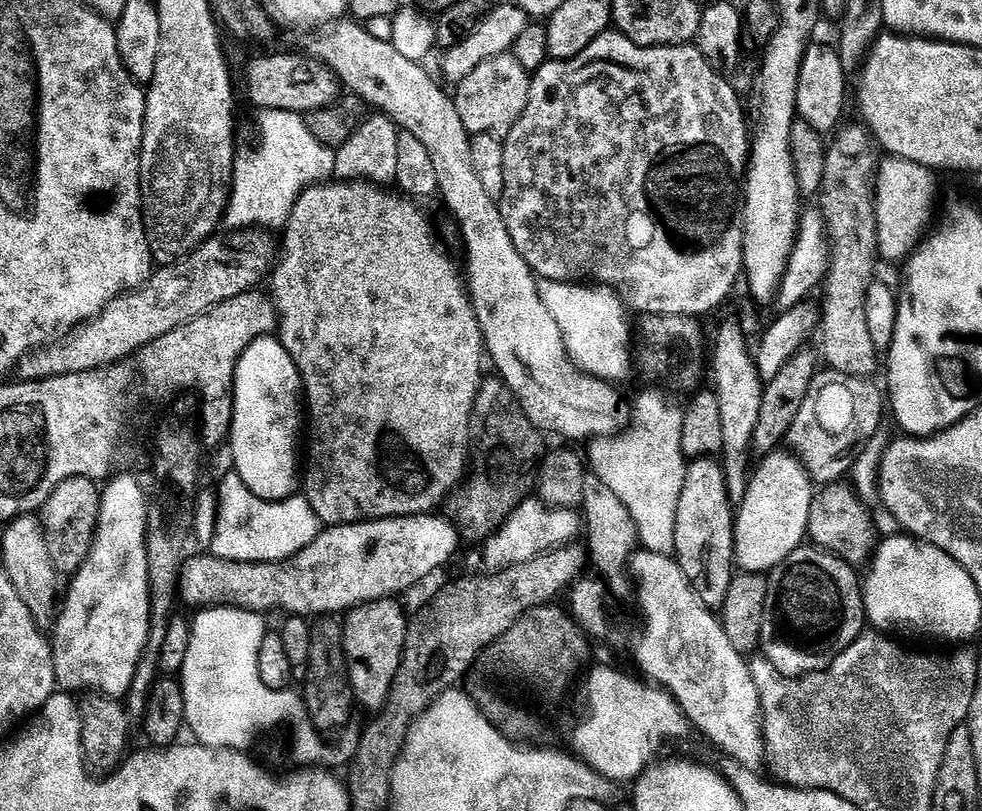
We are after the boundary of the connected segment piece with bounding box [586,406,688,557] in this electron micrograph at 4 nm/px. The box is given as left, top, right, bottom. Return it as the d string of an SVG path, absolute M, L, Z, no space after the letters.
M674 406L672 420L664 420L664 408L660 408L660 428L656 424L648 424L648 420L640 420L640 424L629 423L623 430L612 436L601 436L593 439L587 445L586 460L590 465L597 481L614 490L615 496L624 503L626 510L630 510L630 518L636 523L638 544L645 552L662 554L663 556L675 555L674 552L674 522L678 512L678 498L682 494L682 482L686 482L688 464L682 450L682 422L683 411Z

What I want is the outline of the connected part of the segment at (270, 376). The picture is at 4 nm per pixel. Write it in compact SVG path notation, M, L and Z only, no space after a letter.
M275 335L260 336L242 354L242 358L236 367L236 379L232 381L232 434L230 445L232 444L232 464L231 467L242 478L246 485L260 500L286 500L290 496L297 495L298 492L298 460L296 464L296 439L302 436L302 381L298 366L294 366L294 358L286 354L286 350L281 346L279 339Z

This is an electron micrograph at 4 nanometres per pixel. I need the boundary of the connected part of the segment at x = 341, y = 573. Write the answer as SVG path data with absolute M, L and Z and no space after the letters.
M436 514L423 516L395 516L389 520L364 520L360 524L338 524L321 531L310 546L288 560L271 564L251 564L223 560L211 554L189 555L178 575L178 596L192 607L238 608L246 612L284 612L288 616L305 618L328 618L333 614L344 614L372 600L399 597L399 592L408 592L420 584L431 572L436 572L456 552L460 544L455 525L447 519L439 520Z

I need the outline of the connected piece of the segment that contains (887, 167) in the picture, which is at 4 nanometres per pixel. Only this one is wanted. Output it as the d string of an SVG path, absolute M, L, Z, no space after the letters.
M888 156L879 161L874 175L874 205L876 247L880 260L907 261L925 239L926 233L922 230L918 214L922 214L922 218L926 214L932 176L931 169L897 156Z

